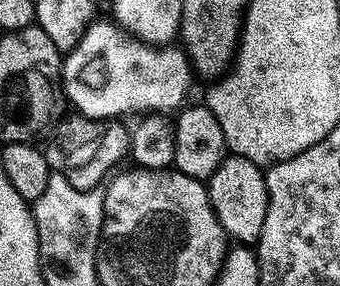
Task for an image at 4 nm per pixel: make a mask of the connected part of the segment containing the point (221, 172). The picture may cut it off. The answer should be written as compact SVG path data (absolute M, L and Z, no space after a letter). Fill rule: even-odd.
M228 155L212 172L212 176L207 178L206 188L212 209L229 238L238 237L242 243L255 243L260 240L262 223L266 219L268 210L265 176L265 170L250 159Z

